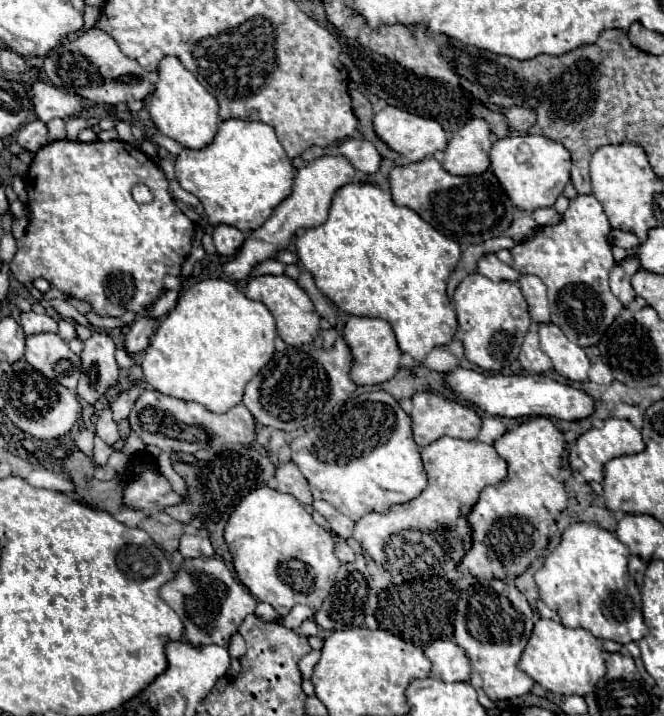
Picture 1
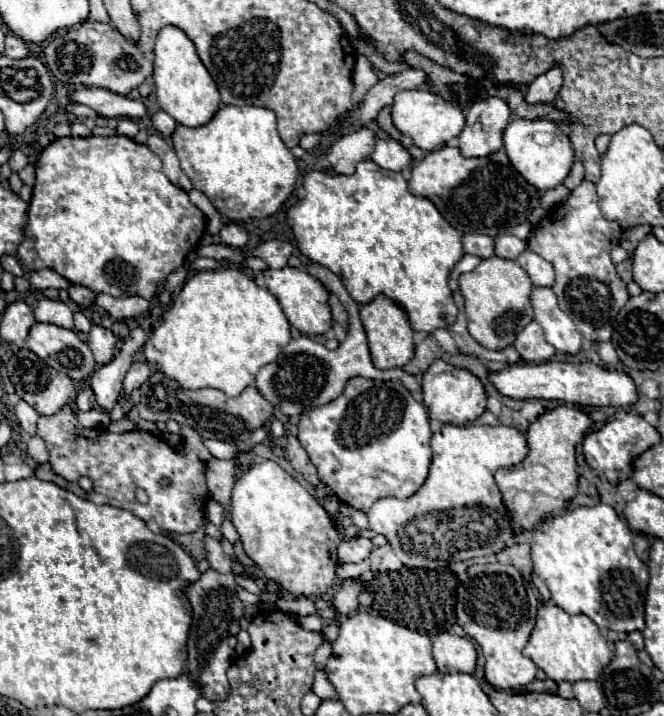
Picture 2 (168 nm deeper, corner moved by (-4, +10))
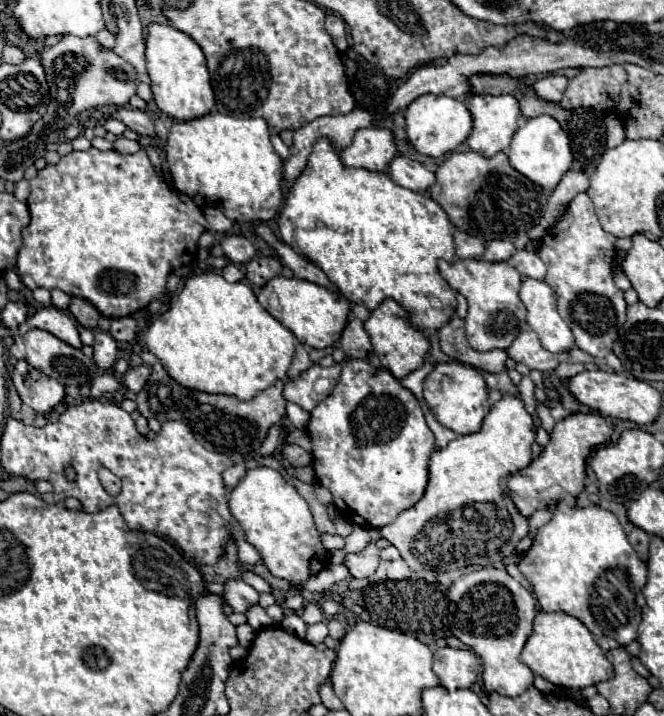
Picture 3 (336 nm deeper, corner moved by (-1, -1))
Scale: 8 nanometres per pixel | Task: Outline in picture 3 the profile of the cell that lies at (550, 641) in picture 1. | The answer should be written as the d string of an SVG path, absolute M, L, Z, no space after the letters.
M540 611L534 619L532 635L528 637L520 659L540 677L548 679L554 685L584 689L614 675L612 663L606 659L604 651L594 641L592 633L572 615L566 613L546 613Z

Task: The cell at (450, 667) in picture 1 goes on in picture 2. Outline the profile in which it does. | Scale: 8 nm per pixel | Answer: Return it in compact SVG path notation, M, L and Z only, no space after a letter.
M441 632L433 640L433 658L439 672L467 672L473 674L477 652L469 638L451 632Z

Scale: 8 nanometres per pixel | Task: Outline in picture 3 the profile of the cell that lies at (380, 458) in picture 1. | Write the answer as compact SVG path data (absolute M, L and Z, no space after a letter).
M346 359L344 365L342 365L340 381L336 383L334 391L322 403L318 403L318 407L314 407L314 411L310 413L308 435L310 435L310 441L312 441L312 459L314 459L312 465L314 465L314 471L316 471L316 479L322 487L332 491L334 505L336 505L340 517L344 517L346 521L360 525L360 527L366 527L366 529L384 527L384 525L394 523L398 513L410 509L412 505L416 505L422 499L426 485L428 485L428 461L430 461L430 455L436 451L436 443L434 443L434 435L432 435L430 427L424 421L424 413L422 413L418 399L406 387L402 387L400 381L390 371L386 371L382 367L374 367L370 361L364 361L364 359Z

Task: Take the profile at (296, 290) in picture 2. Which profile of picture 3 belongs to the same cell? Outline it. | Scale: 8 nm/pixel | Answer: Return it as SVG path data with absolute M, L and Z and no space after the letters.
M296 277L270 279L260 289L258 301L274 319L278 319L286 329L290 329L298 337L298 341L302 341L314 349L332 347L340 339L340 335L348 323L348 315L350 315L350 301L346 301L344 297L340 297L338 293L334 293L326 287L320 287L320 285L304 281L304 279L296 279Z

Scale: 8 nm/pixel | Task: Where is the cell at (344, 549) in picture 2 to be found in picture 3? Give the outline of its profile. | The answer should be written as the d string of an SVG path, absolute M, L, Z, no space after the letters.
M368 543L364 551L348 555L344 565L350 567L352 577L370 577L380 565L380 549L374 543Z

